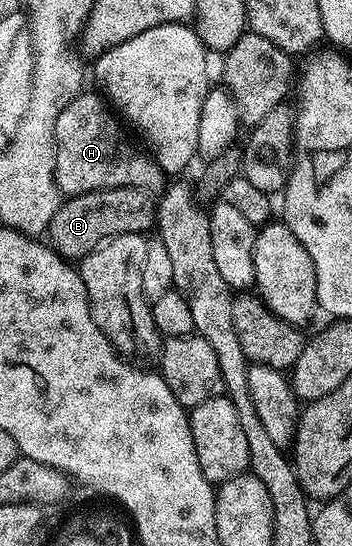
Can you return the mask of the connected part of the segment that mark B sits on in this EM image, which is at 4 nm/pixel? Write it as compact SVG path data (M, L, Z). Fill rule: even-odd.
M124 186L66 197L49 225L48 245L66 260L80 260L109 238L152 231L157 221L157 202L153 196L137 186Z

